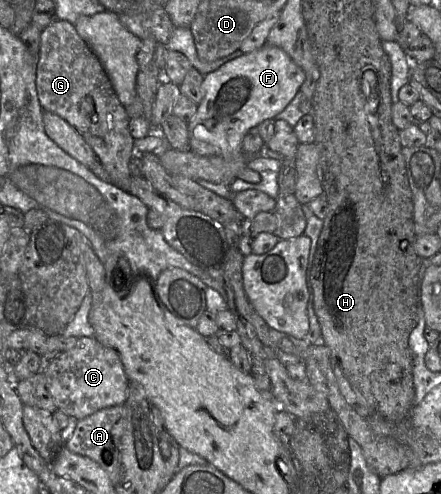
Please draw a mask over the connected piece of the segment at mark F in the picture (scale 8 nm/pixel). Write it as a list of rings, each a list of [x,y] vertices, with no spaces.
[[[269,44],[244,53],[206,74],[201,85],[202,101],[198,104],[195,116],[188,122],[189,150],[201,156],[221,156],[224,159],[245,155],[242,141],[246,132],[266,119],[275,119],[299,92],[304,80],[303,69],[284,50]]]

